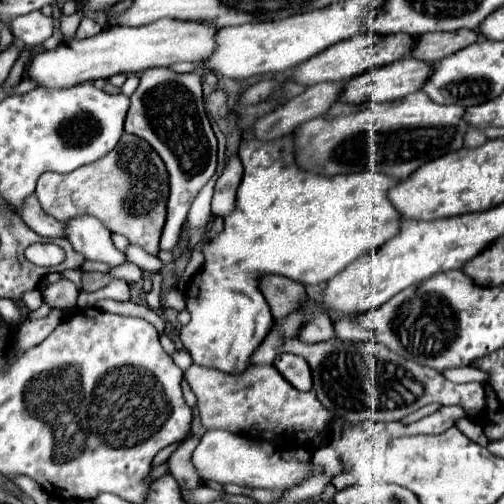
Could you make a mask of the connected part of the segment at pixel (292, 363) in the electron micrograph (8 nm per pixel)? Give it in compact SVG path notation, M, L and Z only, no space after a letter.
M278 354L274 360L276 370L296 388L296 390L312 390L312 374L310 366L302 356L296 354Z

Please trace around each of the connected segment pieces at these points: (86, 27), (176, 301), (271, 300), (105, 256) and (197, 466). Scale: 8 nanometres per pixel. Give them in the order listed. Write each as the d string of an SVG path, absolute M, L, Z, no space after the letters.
M82 18L82 22L80 22L80 26L78 26L78 32L76 32L76 36L74 38L86 38L86 36L94 36L98 30L102 30L92 18Z
M176 288L164 292L164 296L162 296L162 306L166 306L166 308L174 308L174 310L184 310L184 308L186 308L184 294L182 294L180 290L176 290Z
M264 276L260 280L260 290L276 320L280 320L292 310L298 310L298 306L306 296L306 290L302 284L284 276Z
M80 216L66 222L66 238L86 260L104 262L110 268L128 262L126 254L112 244L110 232L102 224L98 224L94 216Z
M208 430L200 438L200 444L192 454L192 464L202 482L238 484L248 488L280 488L280 490L288 490L300 484L306 476L310 476L316 470L312 462L306 464L294 460L284 462L280 458L280 452L270 454L270 442L260 442L226 430Z

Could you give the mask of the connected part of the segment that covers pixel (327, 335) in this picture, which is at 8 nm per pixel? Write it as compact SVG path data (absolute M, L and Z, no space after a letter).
M322 314L318 316L314 322L302 326L298 338L302 342L308 342L308 344L316 344L316 342L324 342L324 340L330 340L330 338L336 338L336 332L332 328L332 320Z

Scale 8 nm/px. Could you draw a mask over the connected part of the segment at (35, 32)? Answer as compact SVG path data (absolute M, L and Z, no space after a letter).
M30 12L26 16L18 16L10 30L16 36L16 42L26 46L40 46L54 32L54 18L44 16L42 12Z

